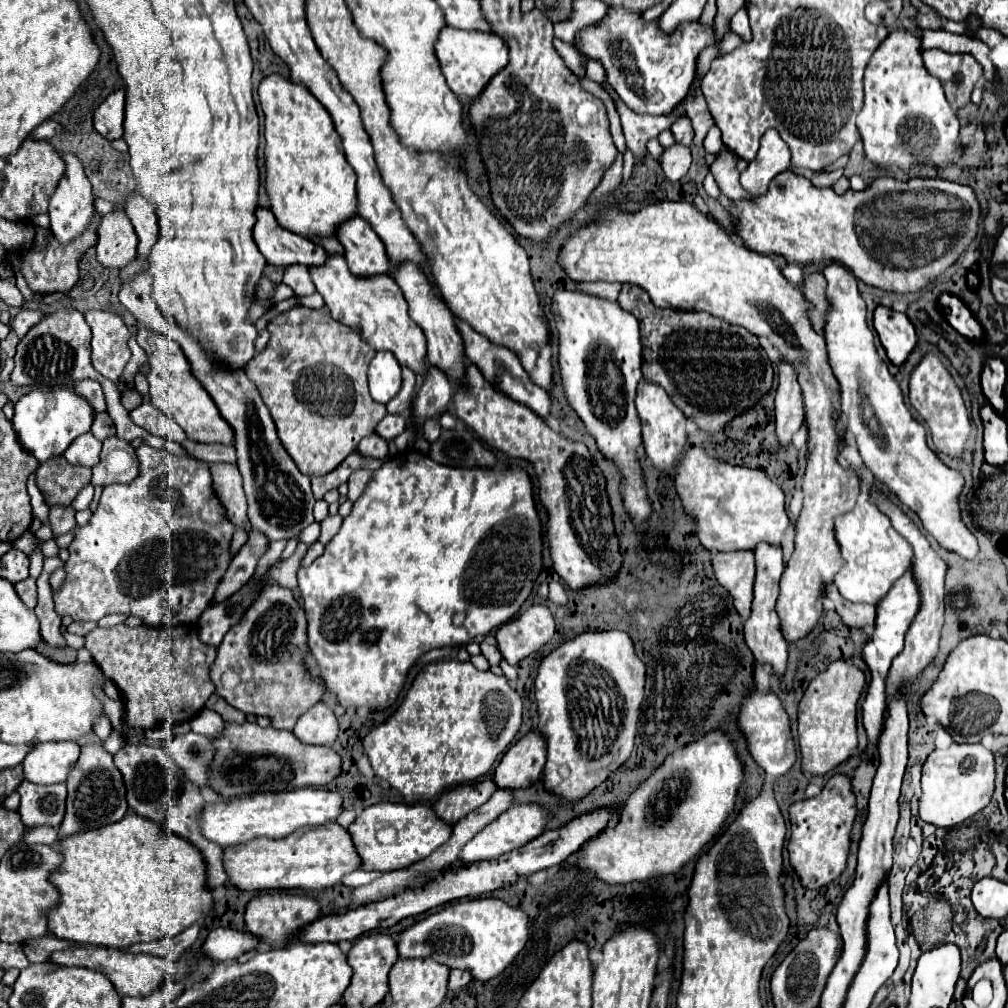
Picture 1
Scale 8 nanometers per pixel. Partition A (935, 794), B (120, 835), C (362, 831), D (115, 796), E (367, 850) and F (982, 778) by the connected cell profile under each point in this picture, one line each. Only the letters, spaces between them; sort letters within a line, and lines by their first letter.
A F
B
C E
D

